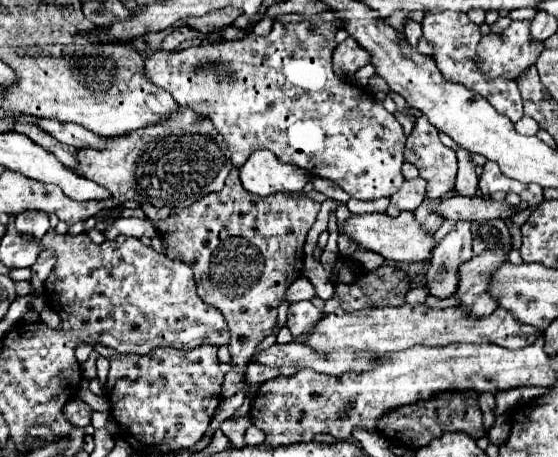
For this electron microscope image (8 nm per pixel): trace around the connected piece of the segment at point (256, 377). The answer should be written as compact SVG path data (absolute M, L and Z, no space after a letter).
M248 365L246 371L246 387L242 392L244 393L244 401L246 398L246 390L264 383L264 381L270 381L272 377L278 377L280 375L280 369L264 369L262 365Z

